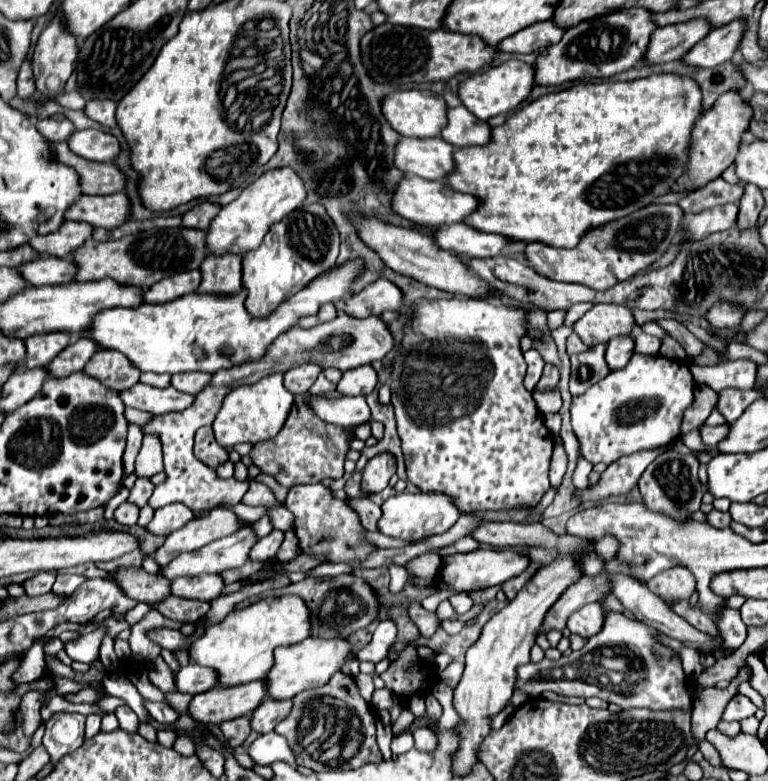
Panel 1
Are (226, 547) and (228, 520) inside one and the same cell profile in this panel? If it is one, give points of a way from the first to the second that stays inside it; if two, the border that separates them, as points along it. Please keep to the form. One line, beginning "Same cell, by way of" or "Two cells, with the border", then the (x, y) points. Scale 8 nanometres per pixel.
Two cells, with the border (207, 545), (212, 543), (212, 541), (217, 541), (222, 537), (228, 537), (228, 535), (236, 533), (238, 529), (242, 528), (242, 525), (246, 524)

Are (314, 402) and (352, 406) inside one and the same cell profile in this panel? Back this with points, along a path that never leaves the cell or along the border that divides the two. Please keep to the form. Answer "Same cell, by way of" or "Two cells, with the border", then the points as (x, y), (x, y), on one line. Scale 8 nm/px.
Same cell, by way of (334, 412)

